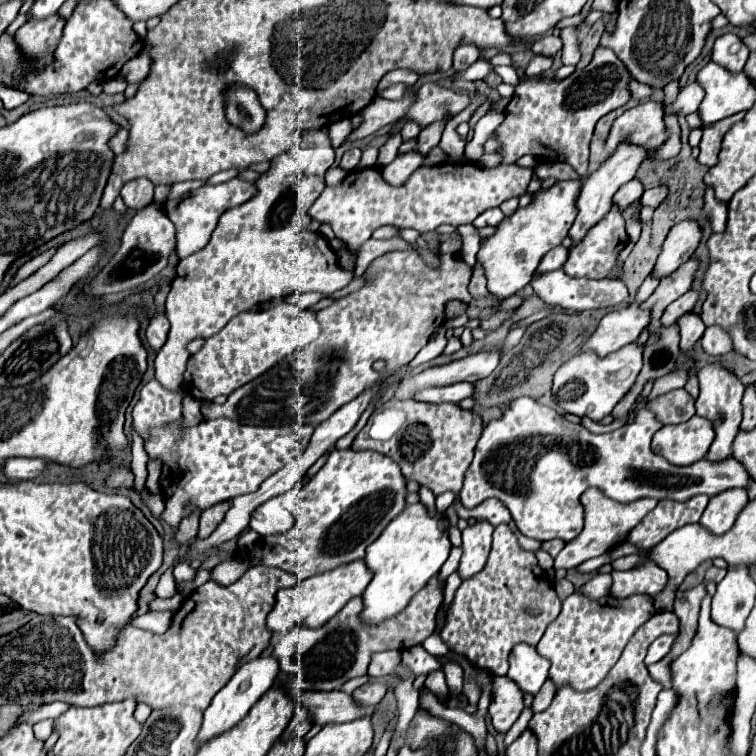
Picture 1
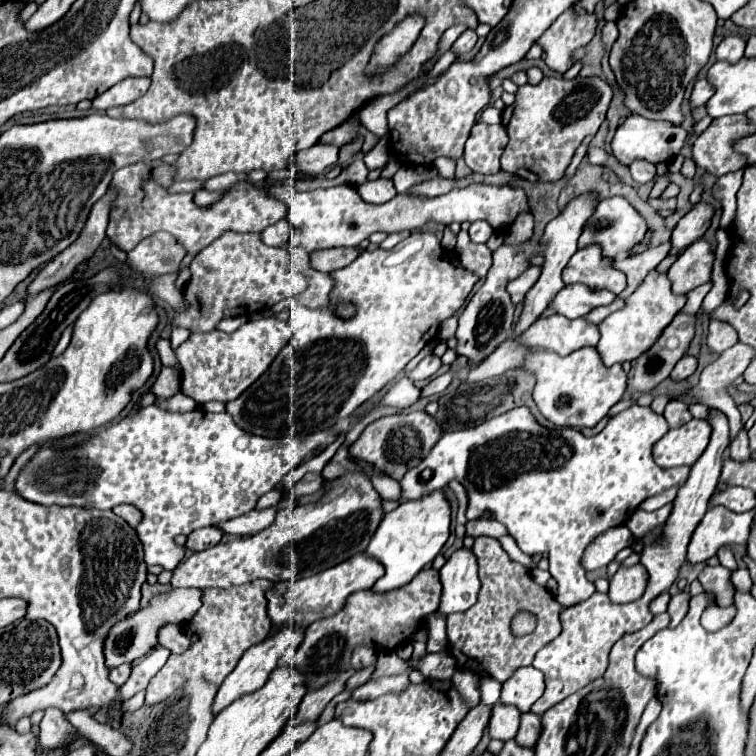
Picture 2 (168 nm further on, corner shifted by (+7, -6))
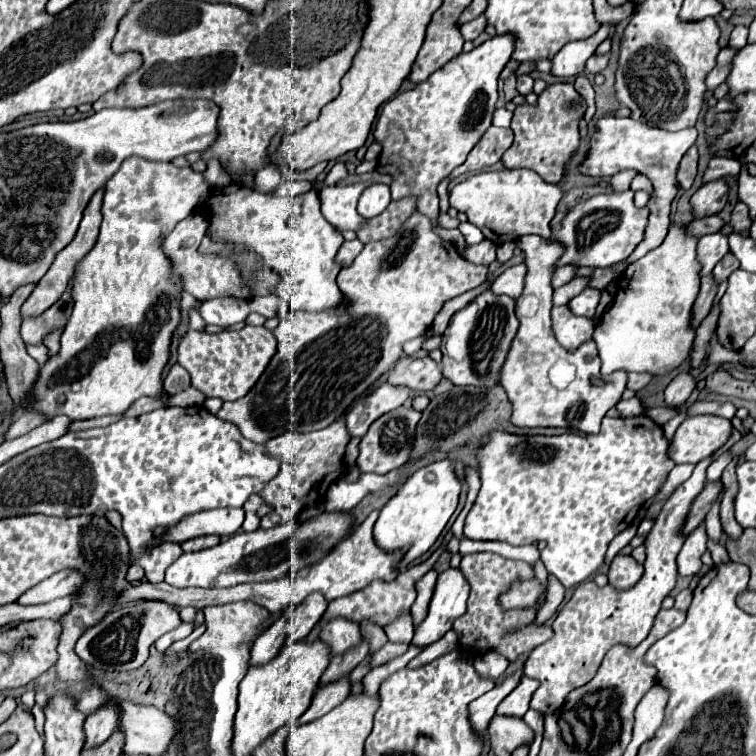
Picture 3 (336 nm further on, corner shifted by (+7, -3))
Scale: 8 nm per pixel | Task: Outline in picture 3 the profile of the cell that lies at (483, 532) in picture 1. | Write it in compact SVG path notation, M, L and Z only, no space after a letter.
M447 568L439 574L433 598L429 604L427 618L415 628L413 644L429 646L443 638L447 630L451 630L453 622L465 614L469 598L469 582L465 582L465 574L461 568Z

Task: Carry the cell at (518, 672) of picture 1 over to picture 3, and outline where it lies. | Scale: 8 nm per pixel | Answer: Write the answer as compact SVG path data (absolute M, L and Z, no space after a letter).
M523 676L521 682L519 682L519 686L509 694L509 698L505 698L497 706L497 714L523 718L523 714L529 710L529 702L531 702L531 696L537 690L537 686L539 686L539 682L535 678Z

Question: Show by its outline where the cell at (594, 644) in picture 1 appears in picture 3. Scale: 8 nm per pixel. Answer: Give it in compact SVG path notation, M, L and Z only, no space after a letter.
M705 458L705 462L699 462L687 482L683 482L673 496L665 502L661 514L657 516L651 532L645 538L647 548L647 560L645 560L645 572L643 578L629 590L615 590L609 584L599 588L593 580L587 580L577 586L571 600L563 606L563 610L553 620L555 636L547 640L545 644L537 646L527 662L525 662L525 676L537 678L541 686L533 694L531 708L549 714L563 706L565 696L583 684L587 684L595 674L597 668L605 656L605 652L615 644L627 644L637 646L651 630L653 620L661 608L663 598L675 588L677 580L677 554L685 542L685 518L689 514L689 506L693 504L693 498L701 494L707 482L707 468L713 462L713 458Z

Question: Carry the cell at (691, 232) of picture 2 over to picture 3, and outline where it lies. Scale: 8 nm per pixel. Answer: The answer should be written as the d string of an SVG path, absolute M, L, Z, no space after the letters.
M715 180L709 184L703 184L693 196L691 196L691 214L693 218L705 218L719 214L727 202L727 186L723 180Z

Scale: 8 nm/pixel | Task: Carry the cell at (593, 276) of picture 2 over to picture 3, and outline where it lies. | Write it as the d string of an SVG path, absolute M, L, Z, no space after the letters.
M559 266L553 274L553 286L559 288L559 286L571 282L577 276L577 270L579 270L579 266Z

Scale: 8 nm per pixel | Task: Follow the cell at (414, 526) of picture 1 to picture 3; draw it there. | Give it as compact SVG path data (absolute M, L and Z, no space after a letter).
M441 460L433 462L429 466L419 468L403 486L401 490L381 508L379 520L375 522L375 544L383 550L397 552L401 548L407 548L403 552L403 558L395 564L395 570L407 570L413 560L423 556L439 538L443 528L447 526L449 518L453 516L457 502L459 502L459 480L453 474L451 462Z

